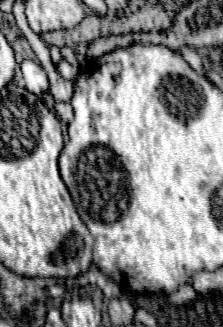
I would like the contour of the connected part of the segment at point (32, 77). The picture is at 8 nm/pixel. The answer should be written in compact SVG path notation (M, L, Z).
M24 60L20 68L22 68L22 76L24 76L28 92L32 92L36 96L42 96L44 92L48 92L48 74L38 62Z

